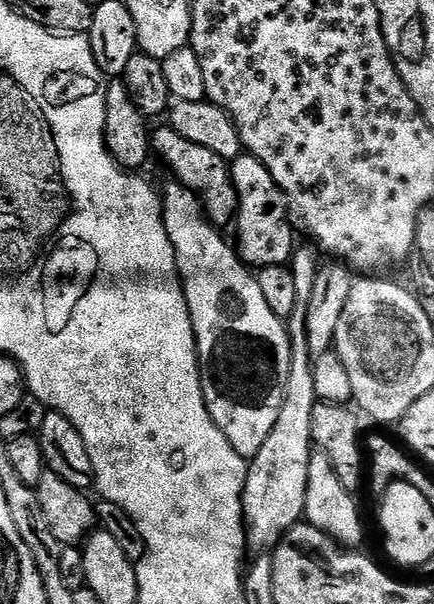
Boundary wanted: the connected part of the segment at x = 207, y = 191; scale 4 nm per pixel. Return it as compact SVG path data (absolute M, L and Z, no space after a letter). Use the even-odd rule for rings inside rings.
M169 125L154 128L150 136L150 150L156 156L159 154L163 158L164 165L175 174L172 175L174 182L188 187L198 197L206 218L210 219L216 227L227 229L234 224L235 214L239 211L239 198L237 189L233 185L228 160L217 157L217 153L181 137L181 133L177 133Z

